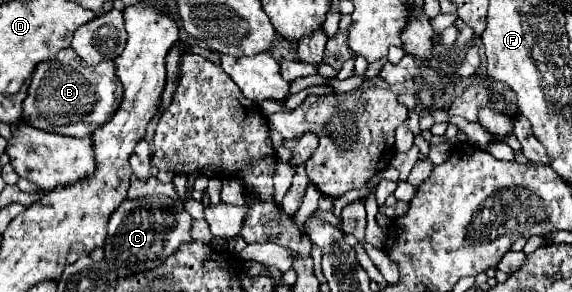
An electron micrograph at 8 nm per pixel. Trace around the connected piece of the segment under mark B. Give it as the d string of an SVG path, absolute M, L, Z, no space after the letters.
M64 48L52 60L40 62L36 66L32 84L28 88L28 96L24 100L22 122L30 124L34 128L46 130L46 132L54 132L54 134L90 136L94 132L94 128L100 128L102 124L106 124L106 120L110 120L110 116L118 110L120 102L122 102L122 84L116 78L114 62L102 62L98 66L88 66L88 64L82 64L82 60L78 60L78 56L72 48Z

